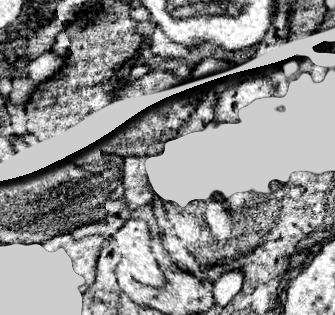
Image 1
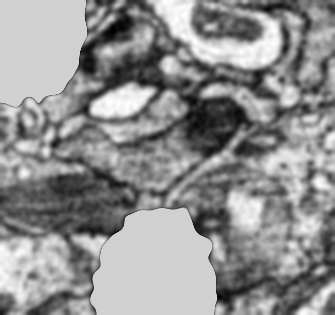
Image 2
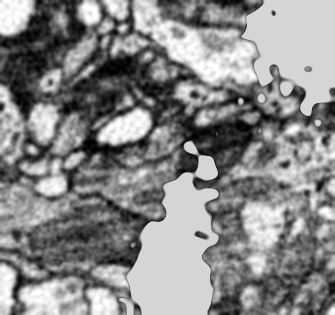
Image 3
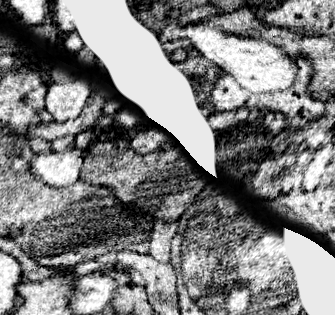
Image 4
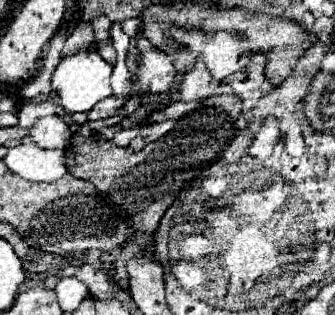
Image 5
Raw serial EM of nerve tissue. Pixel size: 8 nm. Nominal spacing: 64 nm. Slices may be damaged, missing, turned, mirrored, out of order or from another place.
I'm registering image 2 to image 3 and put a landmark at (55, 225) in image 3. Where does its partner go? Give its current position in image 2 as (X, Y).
(37, 190)

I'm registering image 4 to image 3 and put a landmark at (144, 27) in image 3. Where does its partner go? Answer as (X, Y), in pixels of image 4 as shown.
(180, 26)

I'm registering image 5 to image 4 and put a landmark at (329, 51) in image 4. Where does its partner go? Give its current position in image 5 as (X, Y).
(300, 27)

